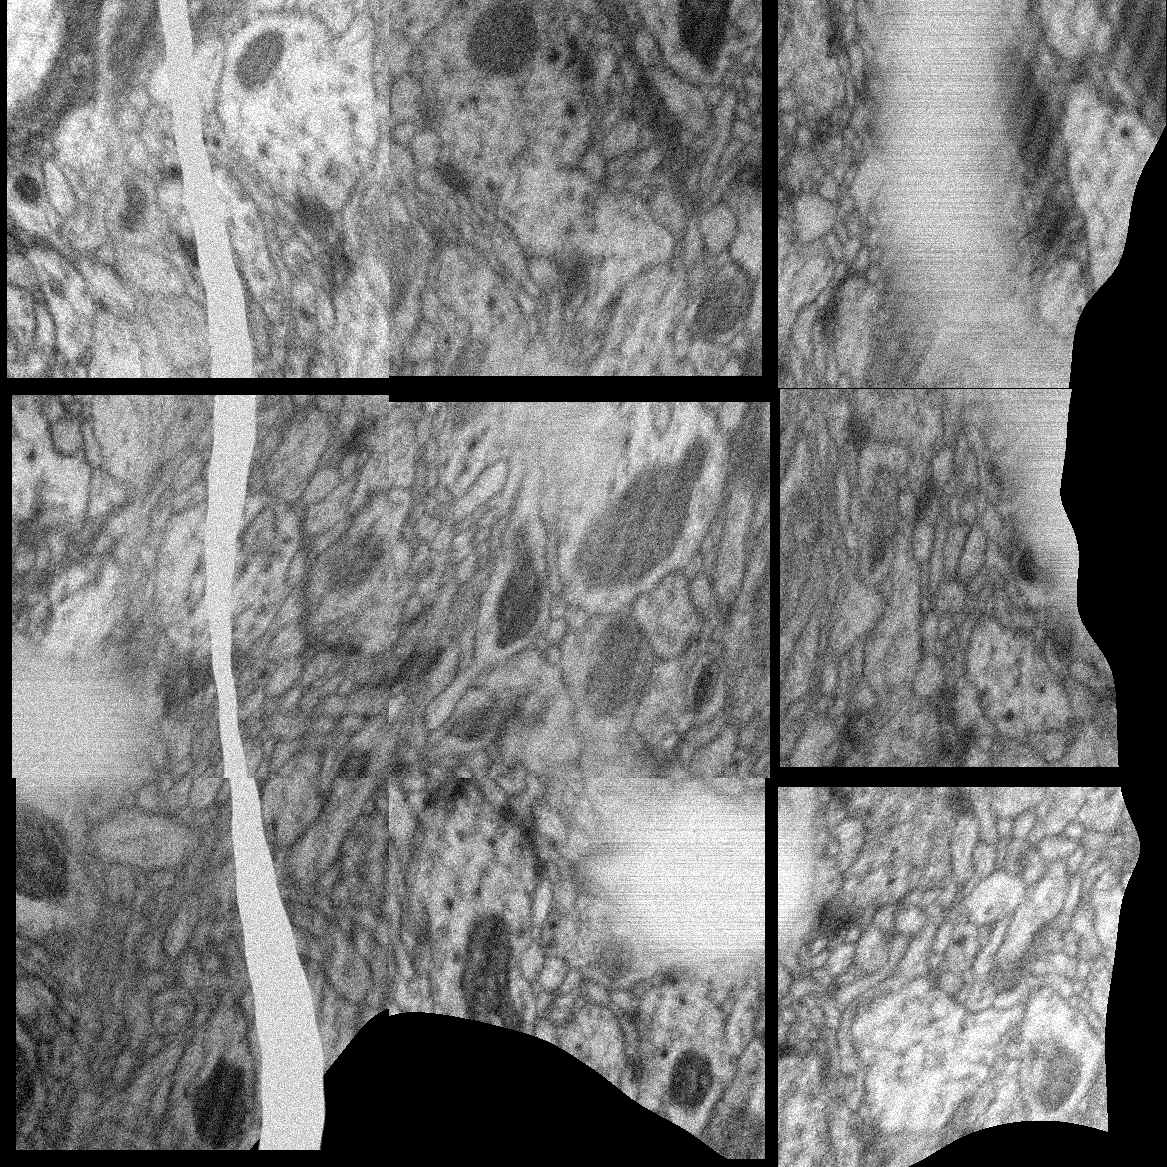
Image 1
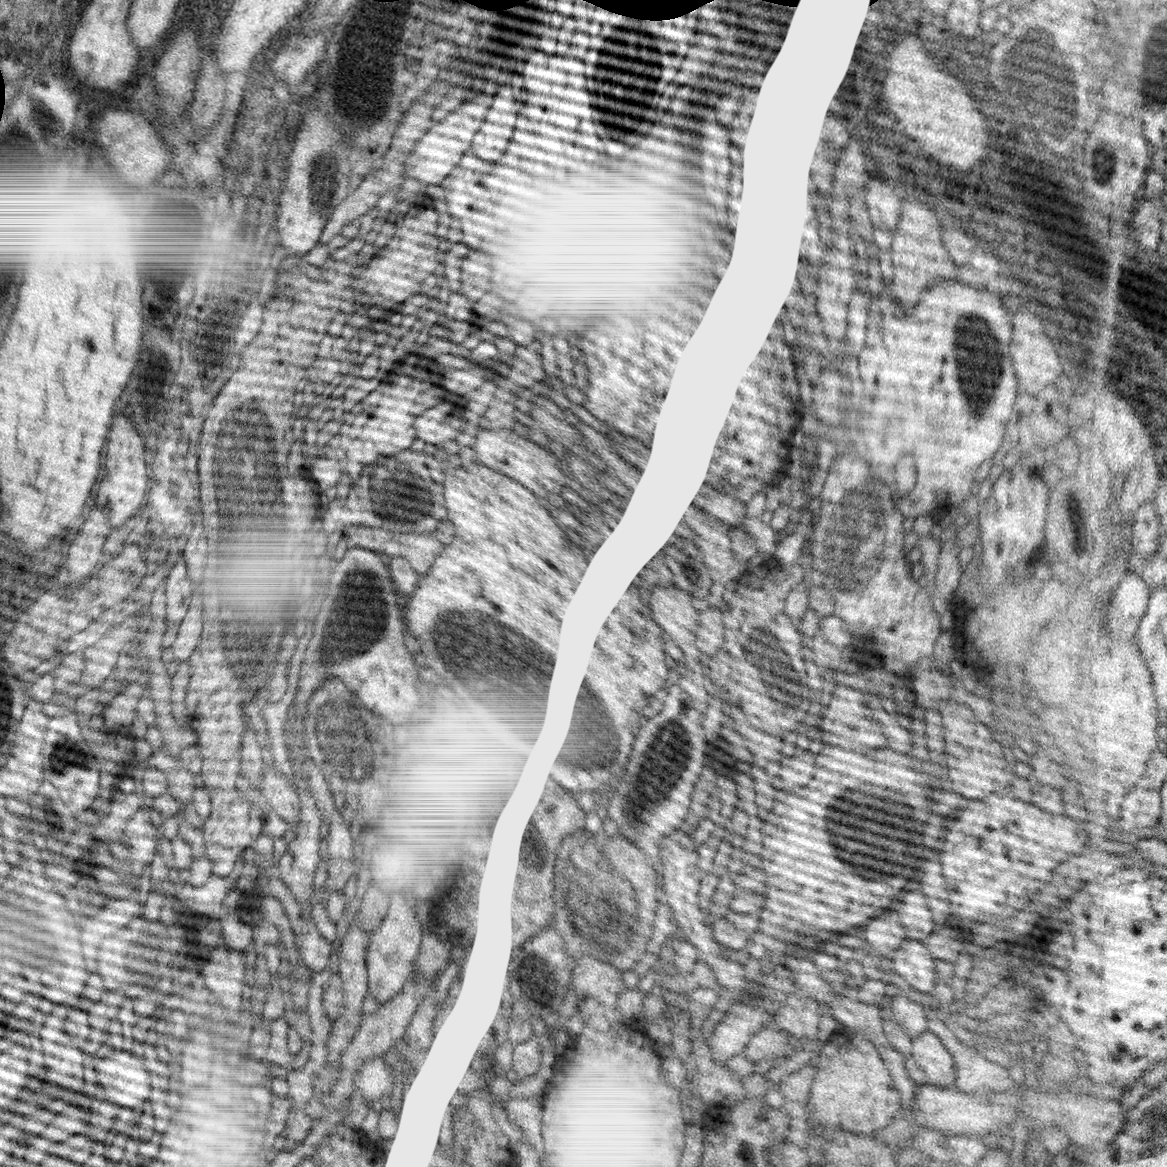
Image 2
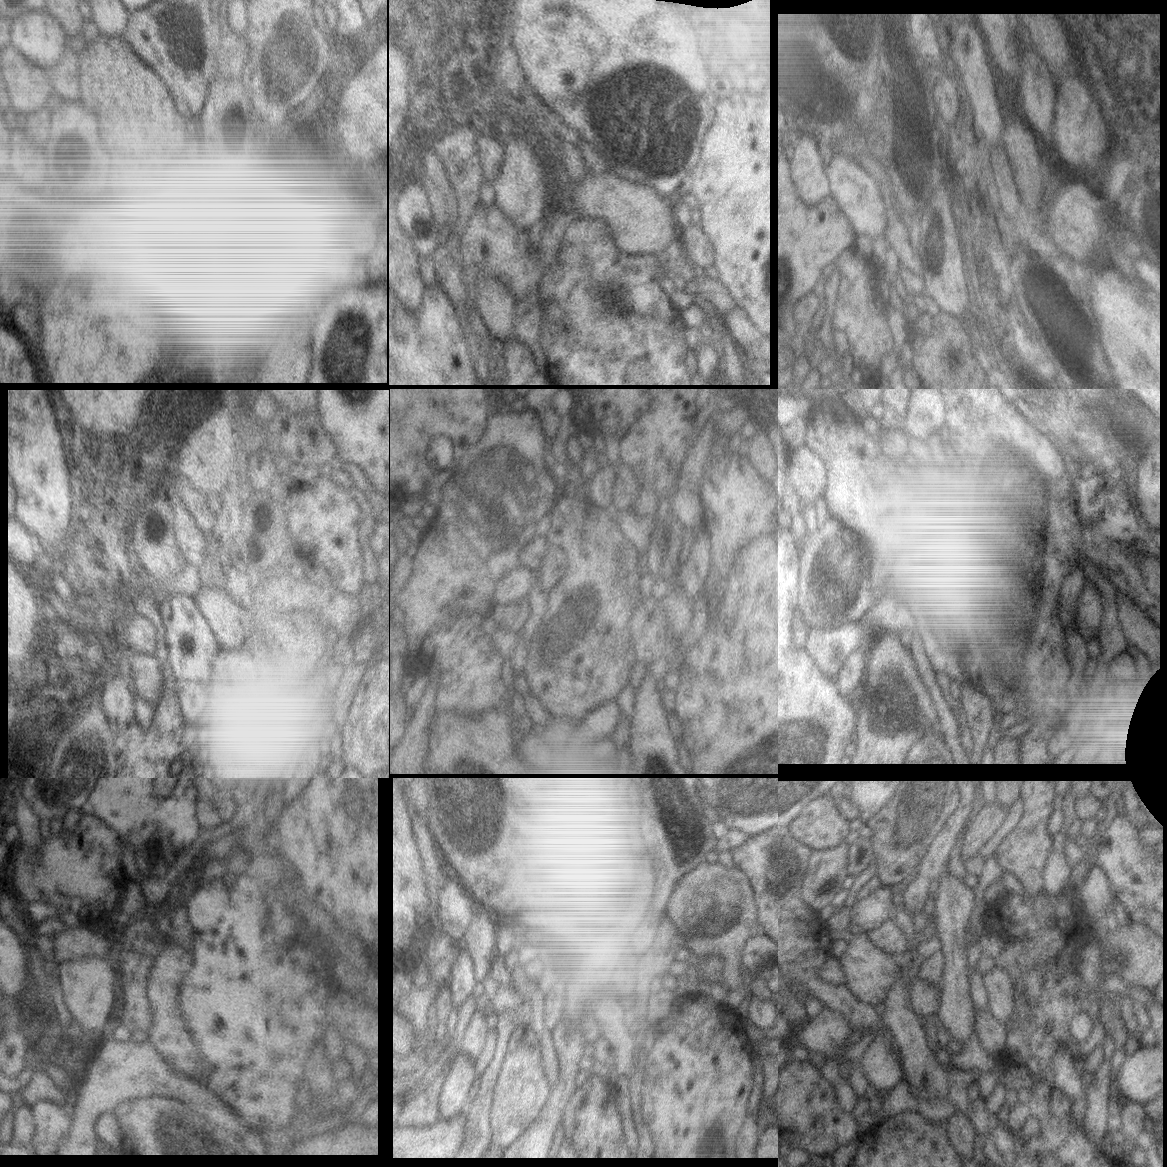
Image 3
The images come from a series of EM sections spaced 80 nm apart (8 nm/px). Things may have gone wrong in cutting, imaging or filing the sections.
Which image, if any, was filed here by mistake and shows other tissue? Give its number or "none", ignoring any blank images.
none

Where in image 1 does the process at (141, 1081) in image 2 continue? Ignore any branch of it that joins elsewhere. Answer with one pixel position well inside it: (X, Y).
(996, 897)

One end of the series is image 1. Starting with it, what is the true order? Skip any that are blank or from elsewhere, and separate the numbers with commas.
1, 3, 2

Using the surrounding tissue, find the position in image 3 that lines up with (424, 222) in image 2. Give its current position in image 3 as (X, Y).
(854, 268)

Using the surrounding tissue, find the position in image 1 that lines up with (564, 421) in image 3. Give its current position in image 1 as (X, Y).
(433, 164)

